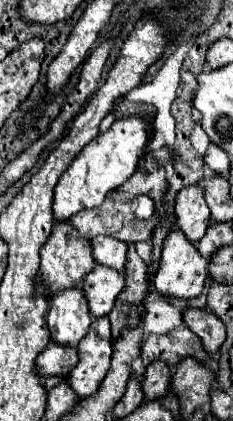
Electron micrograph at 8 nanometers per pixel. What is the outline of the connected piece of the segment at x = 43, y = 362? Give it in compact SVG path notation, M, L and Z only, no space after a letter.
M48 344L36 360L42 376L66 376L78 364L78 348L64 348L64 344Z

